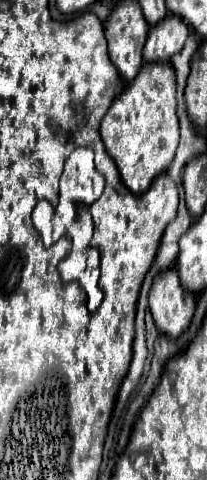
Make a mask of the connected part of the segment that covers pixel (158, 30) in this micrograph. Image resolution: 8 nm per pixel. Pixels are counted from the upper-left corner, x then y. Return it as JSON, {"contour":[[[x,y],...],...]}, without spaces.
{"contour":[[[166,16],[148,32],[148,40],[142,52],[144,62],[168,62],[174,54],[182,50],[188,34],[190,30],[180,16]]]}

